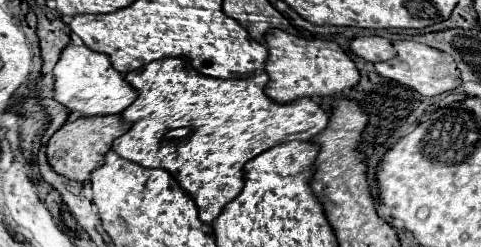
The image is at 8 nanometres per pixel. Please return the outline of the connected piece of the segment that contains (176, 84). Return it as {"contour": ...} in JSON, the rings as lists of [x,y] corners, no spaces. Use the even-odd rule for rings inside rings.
{"contour":[[[159,59],[151,61],[139,71],[127,73],[127,83],[139,93],[135,103],[125,111],[123,121],[133,123],[127,133],[113,141],[113,151],[123,159],[133,161],[147,169],[165,169],[187,191],[203,223],[213,223],[221,209],[233,201],[243,189],[243,165],[263,151],[285,141],[309,141],[327,127],[329,115],[309,97],[295,99],[293,103],[277,103],[263,93],[267,73],[255,73],[245,79],[209,79],[199,75],[185,59]]]}

